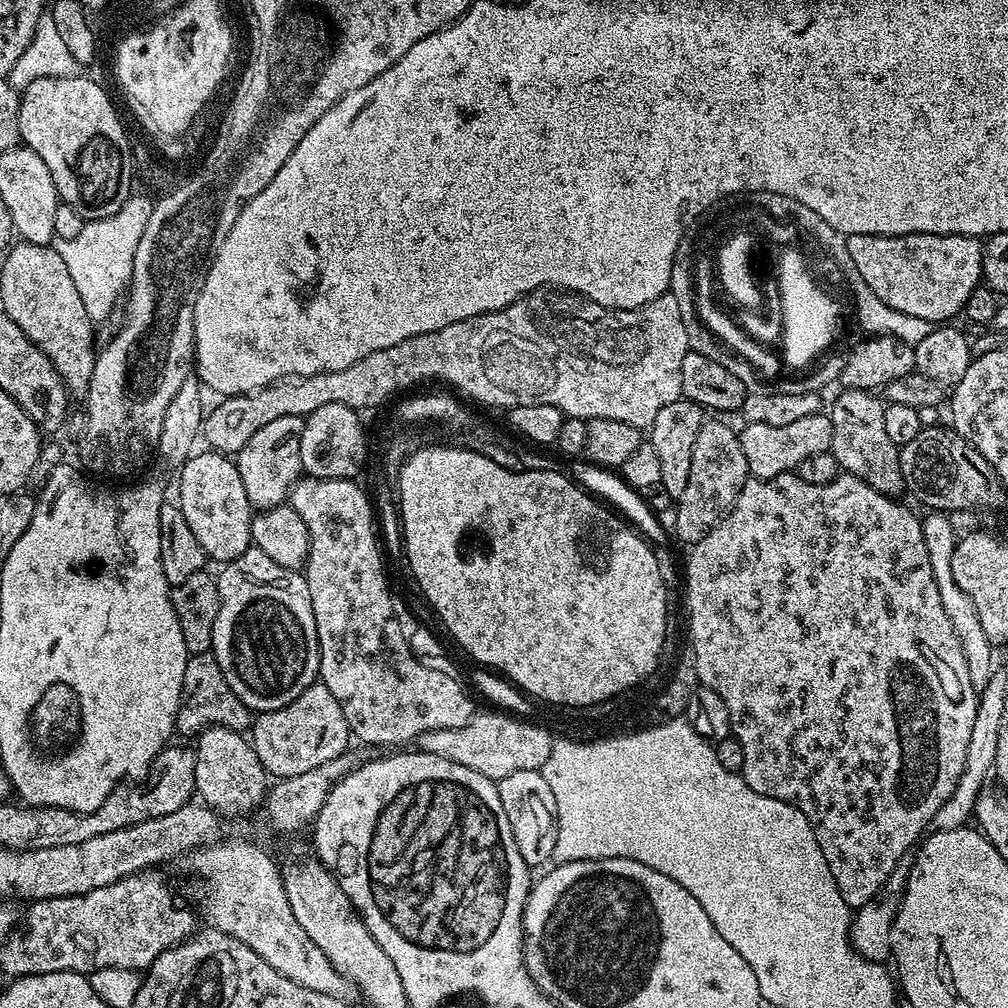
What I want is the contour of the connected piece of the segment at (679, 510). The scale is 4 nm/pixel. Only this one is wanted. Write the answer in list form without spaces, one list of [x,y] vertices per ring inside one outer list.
[[[708,418],[705,419],[704,424],[698,430],[698,438],[694,438],[694,446],[692,447],[692,453],[690,454],[690,478],[686,478],[686,491],[683,492],[682,498],[675,501],[674,507],[676,507],[676,532],[674,528],[674,536],[681,540],[685,546],[691,546],[699,542],[713,526],[715,526],[720,519],[724,517],[732,509],[732,504],[738,498],[738,494],[742,490],[744,483],[749,480],[748,467],[746,466],[746,454],[742,454],[742,446],[740,445],[740,437],[737,429],[731,428],[728,424],[723,424],[723,419],[720,418]]]

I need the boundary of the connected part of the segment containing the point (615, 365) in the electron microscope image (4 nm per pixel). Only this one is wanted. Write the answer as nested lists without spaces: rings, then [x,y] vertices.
[[[563,290],[528,292],[522,298],[515,300],[510,306],[506,306],[497,312],[487,312],[481,316],[466,318],[462,322],[454,322],[450,326],[442,326],[442,330],[434,330],[426,334],[418,334],[414,338],[406,338],[406,342],[398,342],[381,352],[371,352],[366,358],[354,362],[354,366],[346,366],[346,370],[323,372],[317,376],[285,376],[283,380],[275,380],[274,383],[267,384],[266,387],[260,389],[258,392],[246,392],[242,396],[230,396],[221,399],[219,401],[220,405],[213,412],[211,409],[203,417],[202,440],[208,443],[205,445],[211,451],[235,454],[242,450],[242,446],[246,446],[246,442],[250,442],[250,438],[254,438],[255,432],[262,430],[262,426],[268,425],[269,422],[274,422],[274,418],[309,416],[311,412],[318,410],[318,406],[326,406],[330,402],[345,404],[357,410],[376,408],[379,404],[386,403],[391,396],[396,398],[401,394],[407,393],[409,390],[415,389],[415,384],[420,384],[423,380],[437,380],[440,383],[437,385],[447,386],[469,401],[477,400],[478,403],[489,404],[492,408],[511,410],[518,406],[558,406],[558,410],[563,412],[565,416],[582,418],[586,421],[597,420],[598,418],[614,418],[614,422],[630,422],[630,426],[644,430],[652,425],[654,418],[658,418],[662,406],[670,406],[670,402],[681,399],[682,358],[686,358],[686,354],[689,351],[686,326],[682,323],[682,314],[678,310],[678,298],[674,298],[671,290],[662,293],[658,298],[654,298],[654,302],[650,302],[646,306],[635,308],[634,310],[618,310],[617,308],[598,306],[593,300],[585,300],[582,296],[569,294]]]

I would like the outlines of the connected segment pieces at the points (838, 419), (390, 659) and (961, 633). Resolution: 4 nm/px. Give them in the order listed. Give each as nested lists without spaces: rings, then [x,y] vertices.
[[[850,388],[841,393],[830,409],[834,426],[831,451],[834,458],[847,475],[862,478],[866,486],[874,486],[874,490],[884,496],[903,497],[906,489],[900,469],[900,449],[886,435],[885,401],[879,395],[862,388]]]
[[[305,475],[303,478],[297,480],[294,487],[292,487],[292,494],[290,497],[290,503],[294,510],[298,510],[298,514],[302,514],[302,522],[306,522],[306,530],[310,534],[310,550],[308,551],[308,563],[304,565],[302,569],[302,575],[304,577],[304,581],[308,583],[308,589],[310,590],[310,602],[314,606],[314,622],[316,623],[316,629],[318,630],[318,654],[320,655],[320,674],[318,677],[319,683],[324,684],[326,686],[326,690],[330,690],[330,694],[334,694],[334,698],[338,698],[338,706],[342,706],[342,714],[346,718],[346,722],[348,723],[348,730],[349,733],[353,737],[356,736],[358,739],[361,740],[364,744],[377,744],[378,747],[384,748],[380,750],[392,750],[395,749],[397,746],[408,746],[411,745],[419,736],[422,734],[426,734],[430,730],[454,730],[458,726],[466,726],[466,722],[470,722],[473,716],[477,715],[478,708],[475,708],[472,705],[472,700],[470,697],[464,693],[464,688],[462,685],[459,684],[458,681],[455,680],[454,677],[451,676],[448,672],[439,672],[436,668],[431,668],[432,664],[425,662],[423,659],[419,658],[412,652],[412,648],[409,644],[409,637],[406,635],[406,629],[404,630],[403,626],[400,625],[400,616],[396,613],[396,600],[392,597],[392,588],[388,585],[388,576],[384,573],[384,560],[380,557],[380,548],[382,552],[382,544],[381,541],[378,539],[378,528],[372,525],[372,504],[368,501],[368,496],[366,493],[363,492],[362,489],[356,485],[357,481],[355,479],[350,480],[323,480],[322,478],[314,478],[310,475]]]
[[[929,511],[921,519],[922,538],[926,538],[926,554],[930,554],[930,570],[934,570],[934,582],[938,582],[938,594],[942,597],[942,610],[946,610],[946,618],[950,618],[950,626],[954,626],[954,634],[958,634],[958,642],[962,642],[962,654],[966,654],[966,670],[970,670],[970,682],[974,690],[981,692],[990,682],[994,665],[992,652],[994,645],[986,638],[986,630],[982,630],[982,621],[978,619],[978,609],[970,599],[966,590],[958,590],[958,582],[954,582],[954,574],[950,570],[950,558],[954,558],[954,546],[958,539],[958,531],[951,524],[949,517],[943,512]]]

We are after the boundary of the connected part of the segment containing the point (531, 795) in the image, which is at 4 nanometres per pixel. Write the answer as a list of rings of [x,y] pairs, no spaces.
[[[514,770],[514,774],[506,774],[506,778],[498,781],[496,789],[498,798],[502,798],[502,810],[506,810],[514,842],[518,842],[518,854],[522,854],[529,866],[547,865],[554,854],[554,842],[558,842],[558,826],[554,794],[543,771]]]

